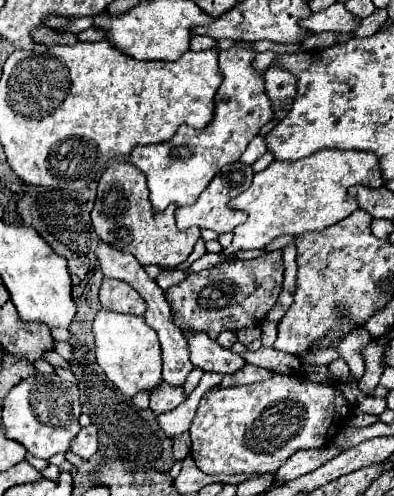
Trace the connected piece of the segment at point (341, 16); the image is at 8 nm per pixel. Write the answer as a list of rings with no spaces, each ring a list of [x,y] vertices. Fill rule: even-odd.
[[[336,2],[322,12],[314,12],[308,20],[300,22],[302,28],[310,32],[324,32],[324,30],[338,30],[338,32],[356,32],[362,18],[348,14],[344,4]]]

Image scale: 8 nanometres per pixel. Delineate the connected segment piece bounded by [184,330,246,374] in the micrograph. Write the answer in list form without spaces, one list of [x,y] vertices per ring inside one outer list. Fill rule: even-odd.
[[[184,330],[184,336],[188,340],[192,364],[200,366],[202,370],[234,374],[236,370],[240,370],[246,364],[246,360],[242,356],[234,354],[228,348],[222,348],[216,340],[206,338],[206,334],[196,334],[194,330]]]

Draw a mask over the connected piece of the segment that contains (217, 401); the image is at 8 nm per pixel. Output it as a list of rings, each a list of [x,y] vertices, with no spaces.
[[[272,374],[270,378],[244,386],[214,386],[198,404],[190,426],[190,454],[204,474],[248,474],[278,470],[294,452],[308,448],[324,448],[338,434],[340,424],[346,424],[352,414],[352,404],[344,398],[336,382],[312,382],[302,374]]]

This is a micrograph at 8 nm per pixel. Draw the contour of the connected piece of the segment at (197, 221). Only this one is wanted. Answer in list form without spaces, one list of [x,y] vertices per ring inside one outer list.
[[[234,162],[230,166],[224,166],[224,170],[210,182],[208,190],[204,190],[204,194],[200,194],[200,198],[192,206],[176,208],[176,224],[178,224],[178,228],[188,230],[192,226],[198,226],[198,228],[210,228],[210,230],[214,230],[218,234],[232,232],[238,224],[242,224],[246,220],[246,214],[240,212],[240,210],[228,208],[228,200],[238,196],[240,192],[244,192],[250,186],[252,178],[254,178],[252,166],[244,166],[242,162]]]

